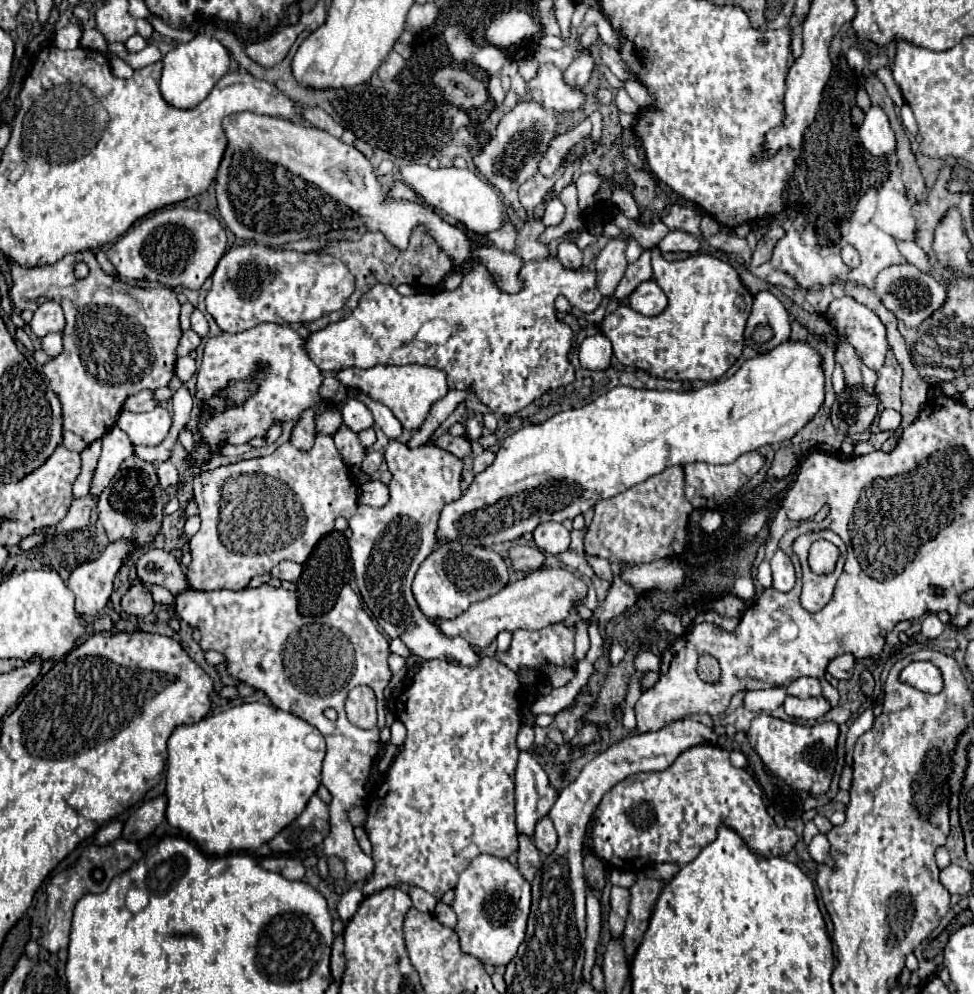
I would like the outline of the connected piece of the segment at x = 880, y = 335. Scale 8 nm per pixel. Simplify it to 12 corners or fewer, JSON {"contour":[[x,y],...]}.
{"contour":[[844,296],[828,306],[868,368],[884,364],[886,328],[872,310]]}

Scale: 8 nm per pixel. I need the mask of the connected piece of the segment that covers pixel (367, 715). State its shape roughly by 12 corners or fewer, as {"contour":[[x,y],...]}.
{"contour":[[356,686],[346,698],[346,714],[358,728],[376,724],[376,696]]}

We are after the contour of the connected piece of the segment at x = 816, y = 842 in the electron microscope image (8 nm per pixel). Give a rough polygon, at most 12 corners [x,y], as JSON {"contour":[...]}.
{"contour":[[818,834],[808,844],[808,852],[818,864],[832,866],[830,842]]}

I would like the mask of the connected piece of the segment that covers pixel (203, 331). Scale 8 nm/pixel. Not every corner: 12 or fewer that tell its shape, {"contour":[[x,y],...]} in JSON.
{"contour":[[194,308],[190,320],[192,330],[200,338],[208,334],[208,322],[198,308]]}

